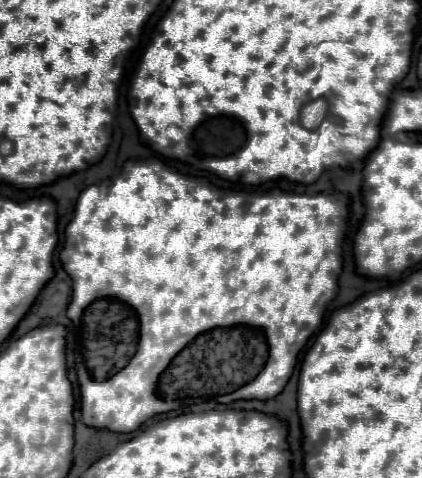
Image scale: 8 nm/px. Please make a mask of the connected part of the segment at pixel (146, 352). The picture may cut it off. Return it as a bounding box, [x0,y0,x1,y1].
[61,158,347,434]

